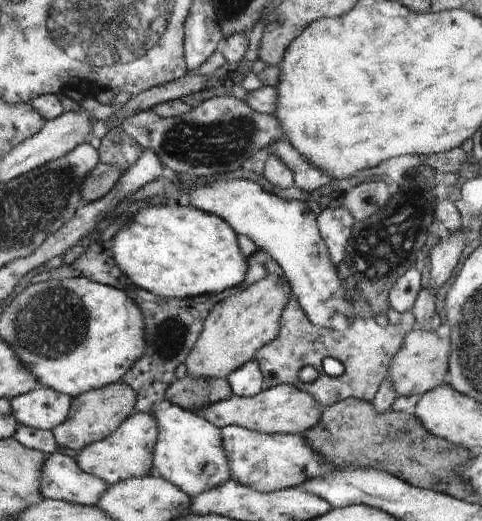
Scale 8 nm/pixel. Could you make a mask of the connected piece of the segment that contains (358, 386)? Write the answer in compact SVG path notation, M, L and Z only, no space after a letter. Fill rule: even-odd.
M293 294L290 295L288 304L282 312L280 334L272 343L265 344L257 352L256 360L263 374L263 388L276 387L280 384L296 385L296 388L315 396L323 408L350 397L372 402L392 366L392 360L401 350L408 332L392 323L389 323L387 328L378 325L374 320L370 303L366 299L361 303L363 308L359 310L357 322L342 333L336 329L314 325L304 314L297 298ZM326 357L336 358L342 362L345 368L342 375L331 377L324 372L322 360ZM310 365L316 368L319 375L313 382L304 383L298 377L298 372L304 366Z

